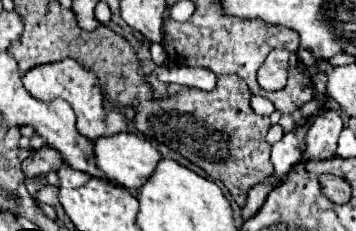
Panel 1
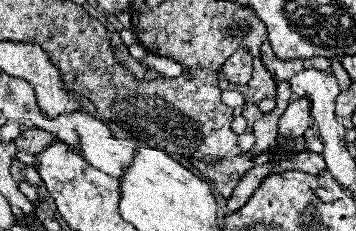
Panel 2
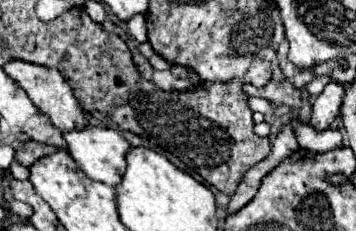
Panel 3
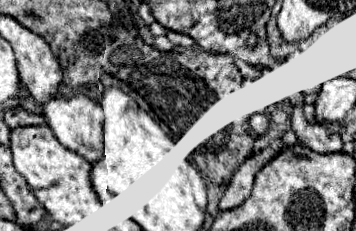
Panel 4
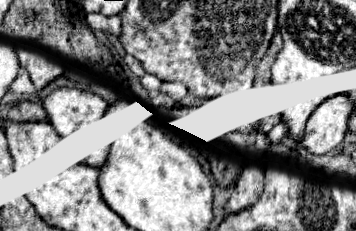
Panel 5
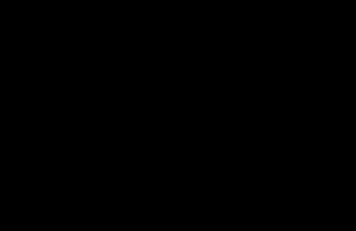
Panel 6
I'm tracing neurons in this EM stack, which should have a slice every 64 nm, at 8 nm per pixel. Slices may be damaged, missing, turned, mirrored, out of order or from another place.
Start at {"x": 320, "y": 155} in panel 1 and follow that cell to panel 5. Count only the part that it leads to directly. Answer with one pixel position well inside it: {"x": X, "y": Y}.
{"x": 326, "y": 128}

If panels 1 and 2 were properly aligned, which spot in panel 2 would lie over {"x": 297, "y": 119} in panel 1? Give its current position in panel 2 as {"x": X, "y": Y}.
{"x": 262, "y": 114}

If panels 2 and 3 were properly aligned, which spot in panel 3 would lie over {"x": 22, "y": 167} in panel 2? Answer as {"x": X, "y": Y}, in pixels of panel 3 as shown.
{"x": 24, "y": 188}

